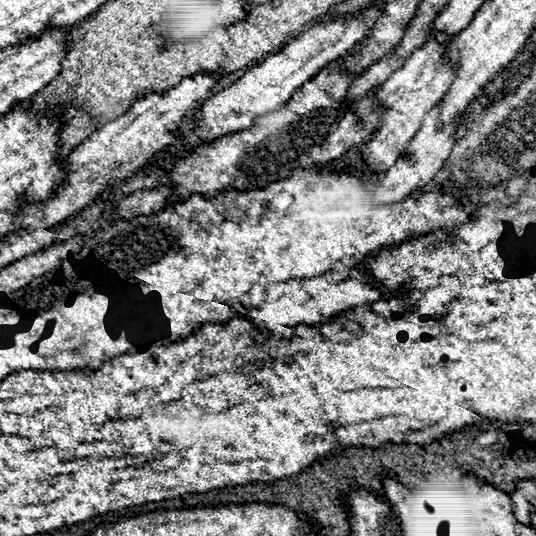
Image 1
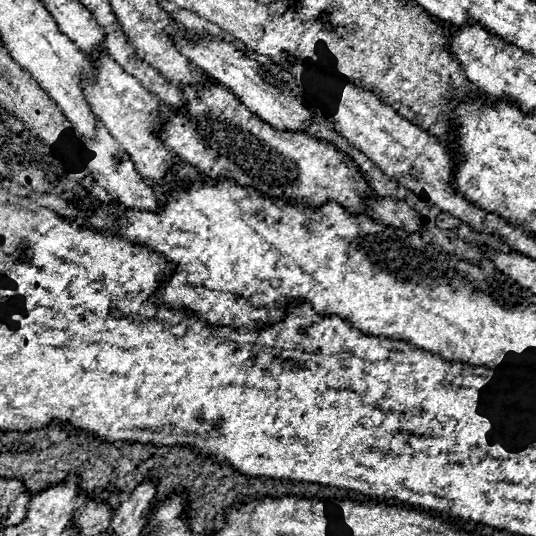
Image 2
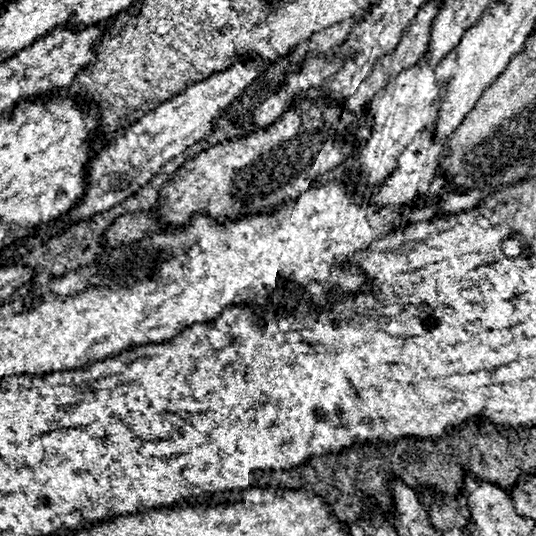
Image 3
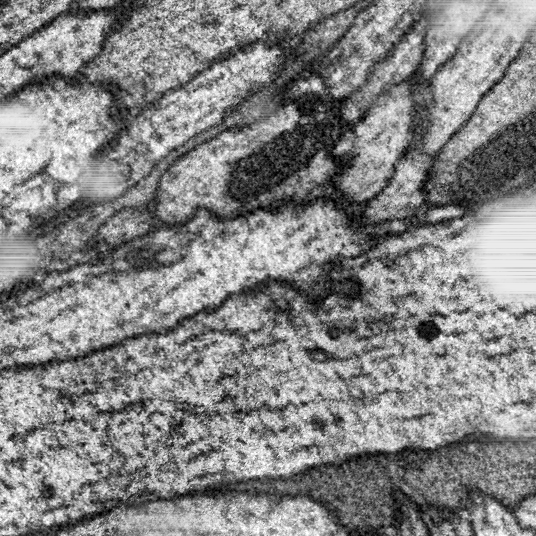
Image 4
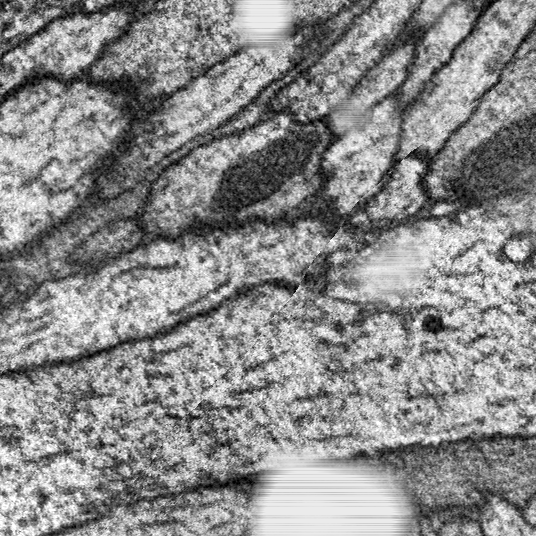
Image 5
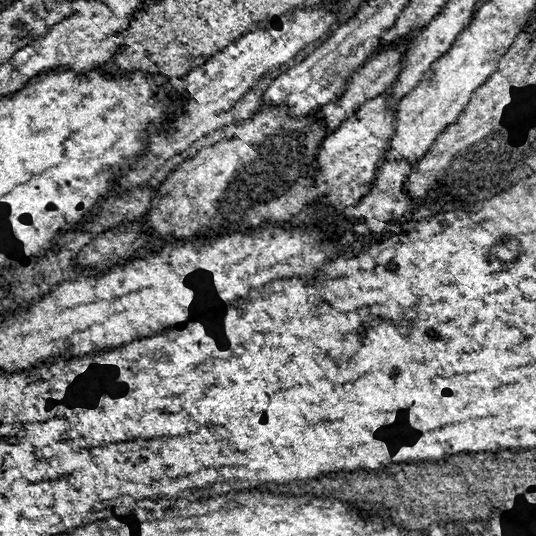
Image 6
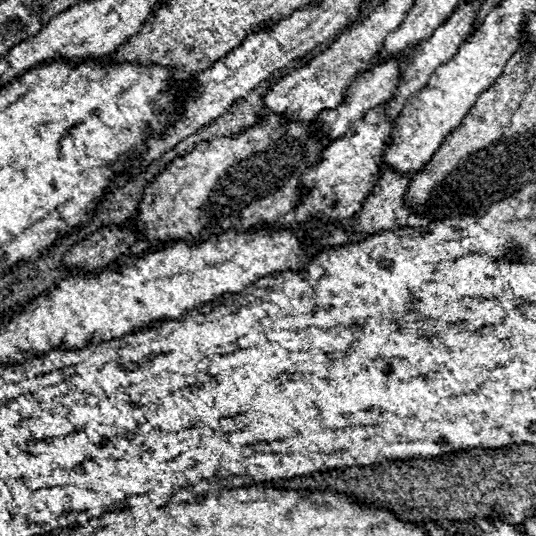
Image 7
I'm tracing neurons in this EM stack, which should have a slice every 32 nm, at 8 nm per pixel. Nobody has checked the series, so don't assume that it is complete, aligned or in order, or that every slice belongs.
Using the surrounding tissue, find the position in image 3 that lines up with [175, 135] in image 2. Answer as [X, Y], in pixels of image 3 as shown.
[362, 126]

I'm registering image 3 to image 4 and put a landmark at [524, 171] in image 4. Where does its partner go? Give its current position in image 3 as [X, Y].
[526, 162]

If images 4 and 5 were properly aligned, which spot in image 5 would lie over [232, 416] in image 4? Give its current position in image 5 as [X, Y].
[237, 410]

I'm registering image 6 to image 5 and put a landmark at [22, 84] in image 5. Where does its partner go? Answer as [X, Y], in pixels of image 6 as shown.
[33, 82]

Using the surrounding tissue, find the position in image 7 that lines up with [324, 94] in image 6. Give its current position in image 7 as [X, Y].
[330, 98]

